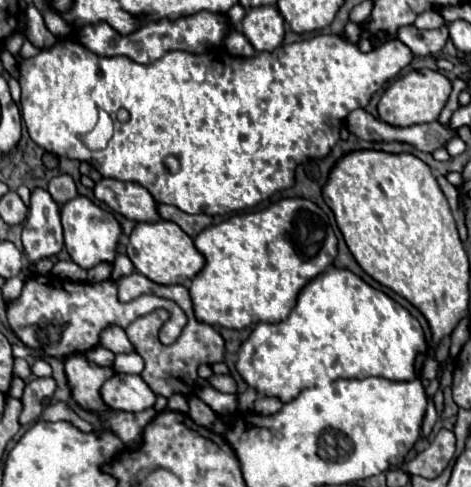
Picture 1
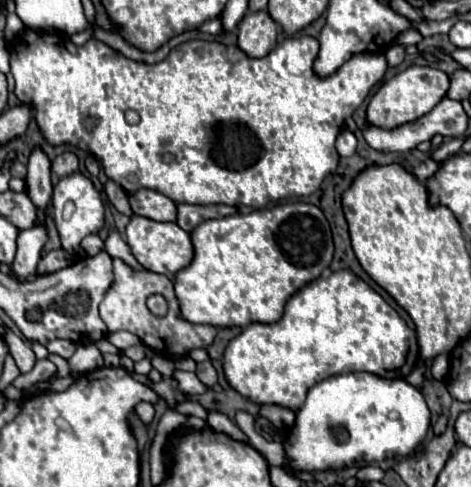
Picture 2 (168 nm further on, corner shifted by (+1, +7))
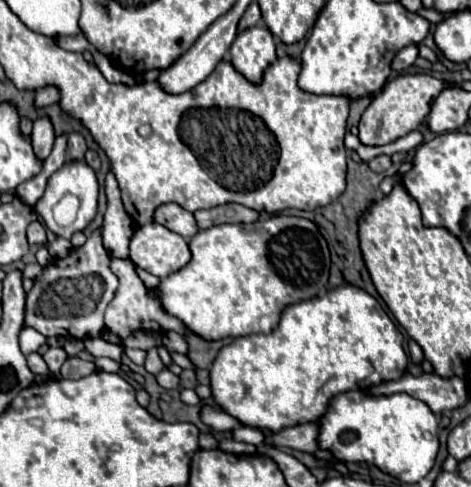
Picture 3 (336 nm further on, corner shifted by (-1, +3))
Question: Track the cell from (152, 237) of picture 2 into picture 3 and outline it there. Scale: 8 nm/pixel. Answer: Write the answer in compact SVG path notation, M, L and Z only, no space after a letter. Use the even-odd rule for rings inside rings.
M148 223L138 227L130 239L130 259L136 267L164 279L190 261L190 249L178 233L160 223Z

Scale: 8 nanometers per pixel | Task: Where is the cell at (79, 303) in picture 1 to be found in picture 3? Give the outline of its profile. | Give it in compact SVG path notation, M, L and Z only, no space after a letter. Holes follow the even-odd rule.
M96 229L82 247L70 251L64 259L54 259L50 265L42 269L42 275L34 279L32 291L26 295L26 319L24 325L34 327L44 337L60 335L60 337L74 337L74 339L88 339L100 337L104 331L104 309L112 301L119 285L118 278L110 269L110 255L102 247L102 229Z

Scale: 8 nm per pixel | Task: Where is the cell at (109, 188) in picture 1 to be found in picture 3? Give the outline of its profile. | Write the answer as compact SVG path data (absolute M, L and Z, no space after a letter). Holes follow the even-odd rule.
M164 203L164 205L160 205L156 209L156 213L154 213L154 219L160 225L168 227L170 231L182 235L184 239L190 239L192 235L198 233L194 215L190 211L186 211L186 209L182 209L180 205L176 205L176 203Z

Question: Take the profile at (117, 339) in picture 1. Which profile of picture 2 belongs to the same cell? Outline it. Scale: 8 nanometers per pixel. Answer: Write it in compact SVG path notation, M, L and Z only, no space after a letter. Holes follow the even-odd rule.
M128 331L110 333L110 335L108 335L108 341L110 341L112 345L116 345L118 349L128 349L128 347L132 347L132 345L138 345L138 343L140 343L140 341L138 341L138 337L136 337L136 335L132 335L132 333L128 333Z

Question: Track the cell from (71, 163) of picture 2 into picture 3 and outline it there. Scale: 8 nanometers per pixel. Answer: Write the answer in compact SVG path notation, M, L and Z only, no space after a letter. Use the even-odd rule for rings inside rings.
M72 133L68 139L68 159L84 159L86 153L86 139L82 133Z

